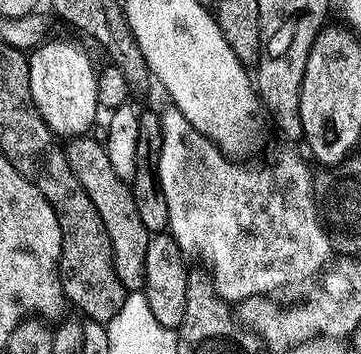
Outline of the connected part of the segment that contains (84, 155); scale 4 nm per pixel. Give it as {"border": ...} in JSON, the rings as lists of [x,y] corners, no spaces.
{"border":[[[93,136],[72,139],[68,143],[65,155],[71,164],[71,172],[75,172],[75,176],[79,176],[79,184],[83,184],[83,192],[91,196],[91,204],[95,204],[95,212],[99,212],[103,228],[107,228],[107,236],[113,249],[115,272],[119,280],[125,285],[126,291],[144,291],[147,244],[151,235],[143,220],[139,220],[130,183],[115,176],[115,168],[111,168],[111,156],[107,156],[104,141],[97,139],[96,142]]]}

